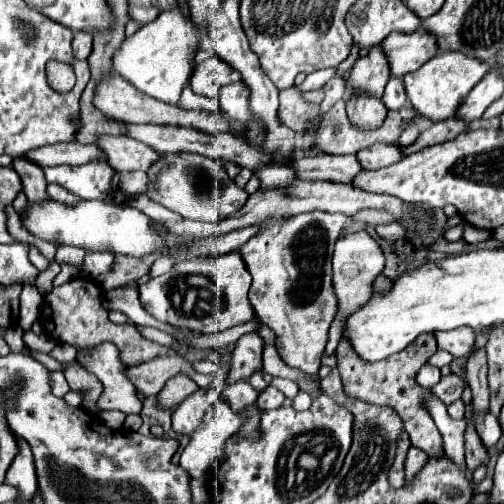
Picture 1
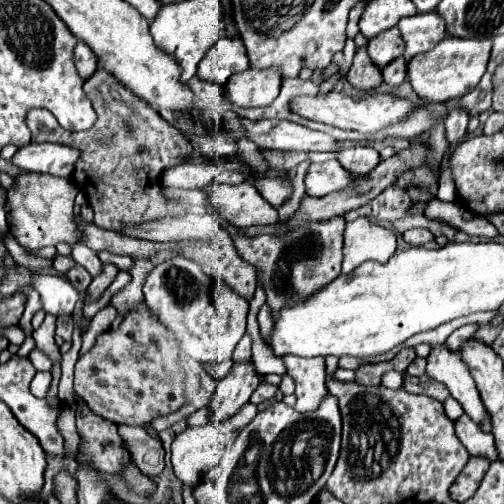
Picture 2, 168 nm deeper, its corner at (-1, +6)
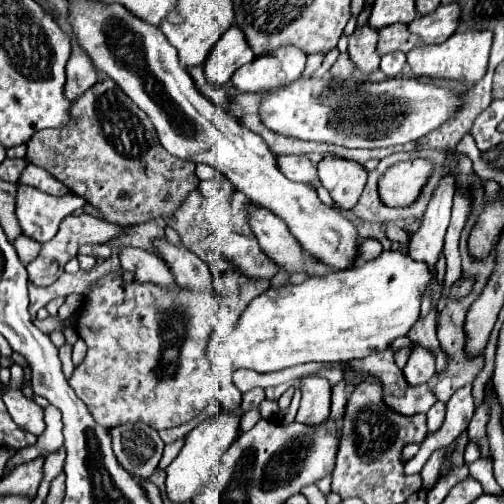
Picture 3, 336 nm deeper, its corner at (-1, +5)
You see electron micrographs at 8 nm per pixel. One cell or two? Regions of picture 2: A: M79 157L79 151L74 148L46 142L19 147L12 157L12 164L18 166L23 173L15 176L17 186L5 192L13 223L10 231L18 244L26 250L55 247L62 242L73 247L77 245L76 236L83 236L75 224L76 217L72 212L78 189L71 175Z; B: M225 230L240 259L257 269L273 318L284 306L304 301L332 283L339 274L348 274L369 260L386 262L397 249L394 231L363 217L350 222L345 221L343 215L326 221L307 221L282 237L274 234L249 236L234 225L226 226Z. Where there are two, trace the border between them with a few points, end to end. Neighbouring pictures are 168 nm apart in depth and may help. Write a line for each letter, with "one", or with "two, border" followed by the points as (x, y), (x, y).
A: two, border (23, 173), (35, 172), (70, 178)
B: two, border (346, 221), (342, 233), (341, 272)

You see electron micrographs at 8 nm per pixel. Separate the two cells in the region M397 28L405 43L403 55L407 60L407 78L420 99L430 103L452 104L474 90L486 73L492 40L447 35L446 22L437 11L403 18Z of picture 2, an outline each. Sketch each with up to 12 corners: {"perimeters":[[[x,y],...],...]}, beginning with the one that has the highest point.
{"perimeters":[[[437,11],[403,18],[397,28],[407,61],[447,36]],[[447,35],[407,61],[420,99],[452,104],[480,83],[491,39]]]}

